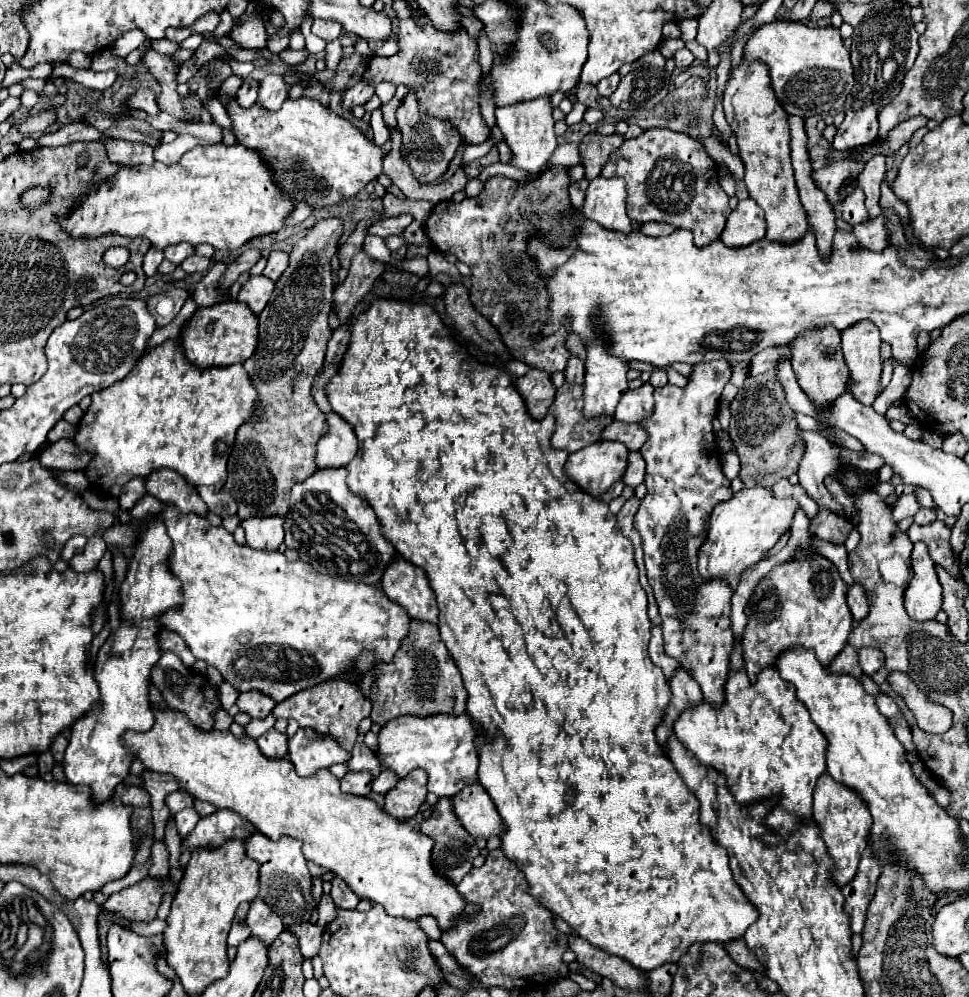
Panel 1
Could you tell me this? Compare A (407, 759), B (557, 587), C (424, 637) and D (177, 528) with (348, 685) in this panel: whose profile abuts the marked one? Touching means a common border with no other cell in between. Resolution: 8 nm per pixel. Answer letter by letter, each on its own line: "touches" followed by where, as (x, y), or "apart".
A: apart
B: apart
C: touches (371, 705)
D: touches (332, 676)

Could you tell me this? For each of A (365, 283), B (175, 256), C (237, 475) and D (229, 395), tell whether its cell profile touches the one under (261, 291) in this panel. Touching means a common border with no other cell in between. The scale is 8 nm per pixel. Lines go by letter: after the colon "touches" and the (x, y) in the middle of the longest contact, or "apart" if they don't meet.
A: apart
B: apart
C: touches (269, 300)
D: apart

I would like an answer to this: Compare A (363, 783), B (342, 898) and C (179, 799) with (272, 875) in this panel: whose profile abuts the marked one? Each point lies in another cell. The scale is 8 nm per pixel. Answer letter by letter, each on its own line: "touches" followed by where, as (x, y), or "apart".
A: apart
B: apart
C: apart

